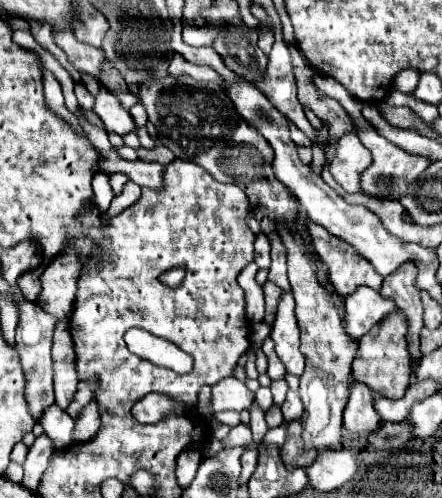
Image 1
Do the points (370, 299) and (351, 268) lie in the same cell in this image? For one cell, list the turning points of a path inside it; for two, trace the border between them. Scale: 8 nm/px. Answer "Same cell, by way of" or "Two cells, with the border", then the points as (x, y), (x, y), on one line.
Two cells, with the border (344, 298), (348, 297), (349, 295), (352, 295), (352, 292), (355, 292), (359, 287), (370, 287), (374, 288), (374, 290), (379, 290)

